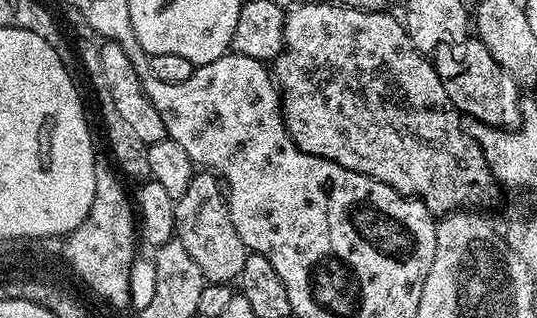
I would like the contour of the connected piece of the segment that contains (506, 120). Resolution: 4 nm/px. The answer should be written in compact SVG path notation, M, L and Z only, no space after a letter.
M464 40L438 46L433 51L433 65L445 92L449 92L449 100L453 100L460 115L475 118L486 126L518 127L521 87L500 68L497 60L493 60L489 48L485 48L483 42Z

